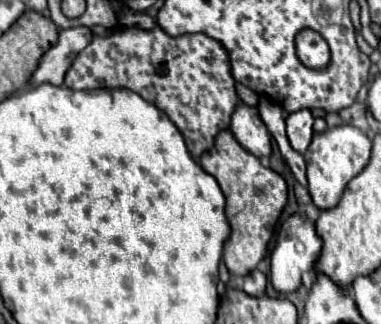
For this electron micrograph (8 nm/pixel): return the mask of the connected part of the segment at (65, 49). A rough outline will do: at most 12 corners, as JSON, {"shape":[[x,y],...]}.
{"shape":[[87,27],[63,29],[29,85],[63,85],[71,61],[91,41]]}

